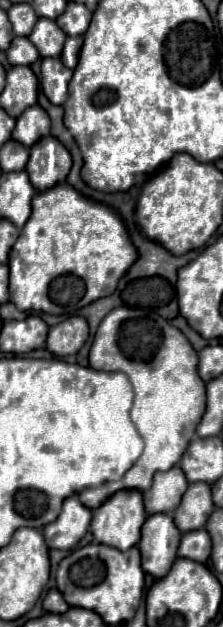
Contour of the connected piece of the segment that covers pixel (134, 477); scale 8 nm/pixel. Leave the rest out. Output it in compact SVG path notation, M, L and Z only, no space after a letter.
M117 307L99 323L99 329L95 333L95 339L93 339L93 345L89 351L89 365L97 371L121 371L131 379L133 393L135 393L133 407L131 407L131 421L145 443L145 451L121 479L107 481L99 487L83 489L79 493L79 499L83 501L83 505L87 505L89 509L95 509L107 497L111 497L111 493L117 493L119 489L147 491L151 487L151 477L155 475L155 471L167 471L181 461L181 457L183 457L191 437L195 435L195 429L207 409L205 383L197 373L197 363L199 363L197 351L191 347L187 337L157 313L151 313L151 311L137 313L135 309L129 309L129 307Z

